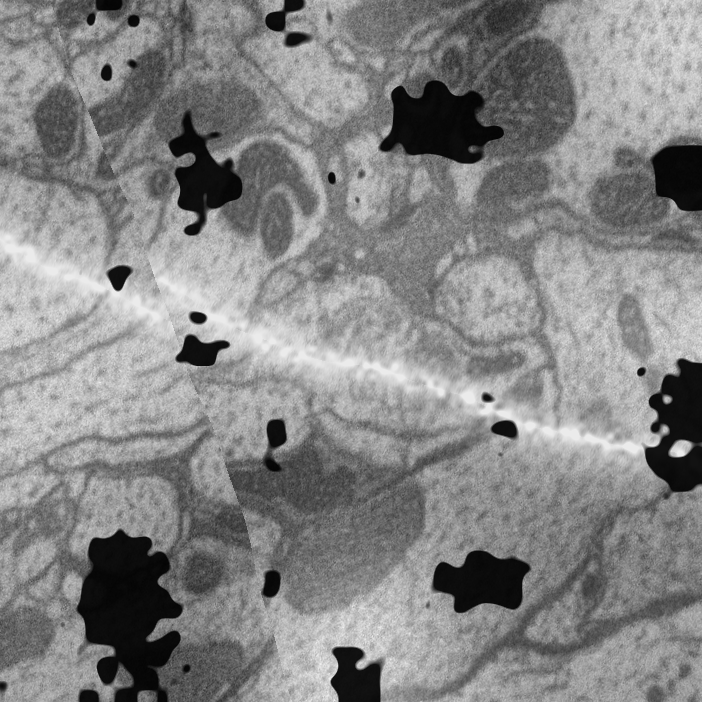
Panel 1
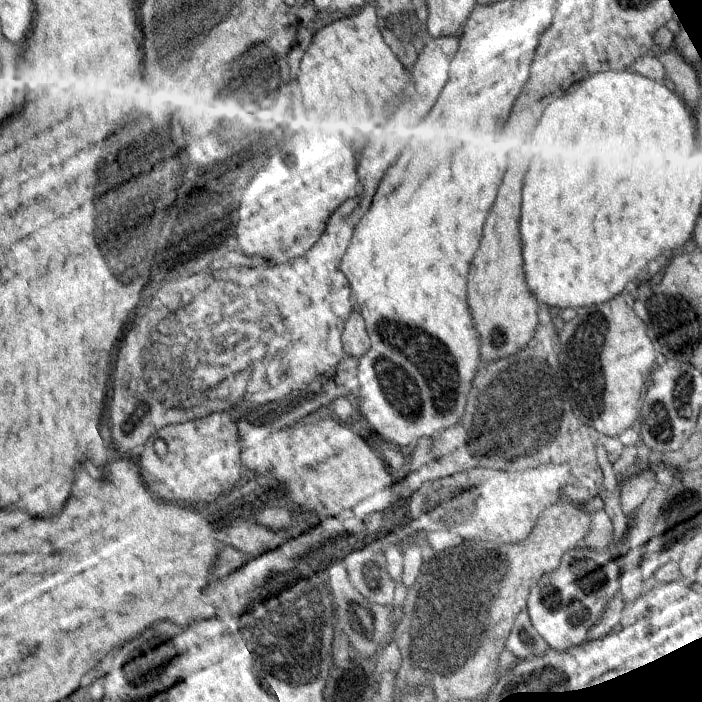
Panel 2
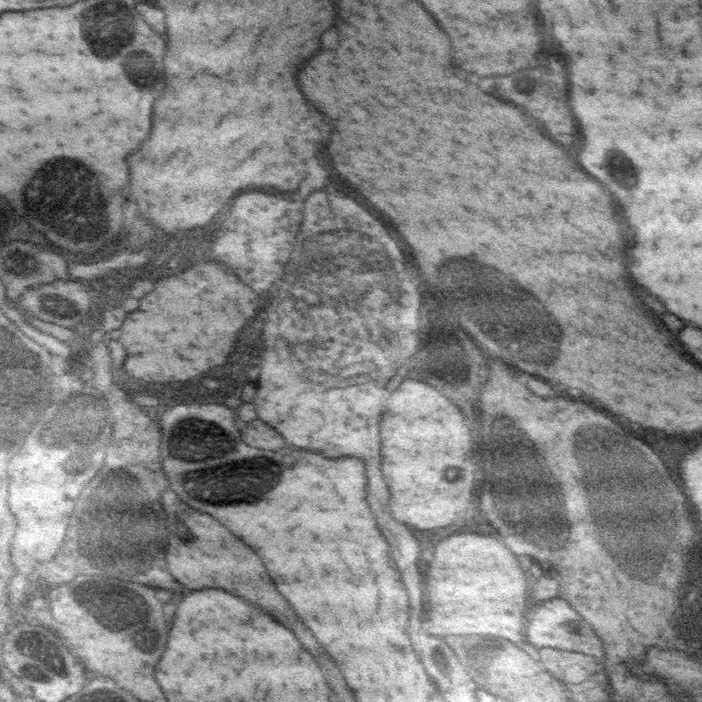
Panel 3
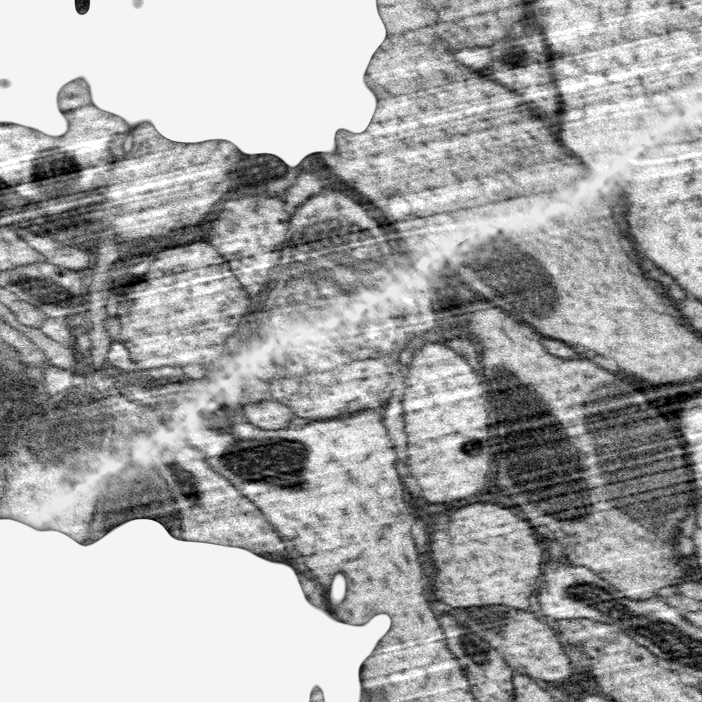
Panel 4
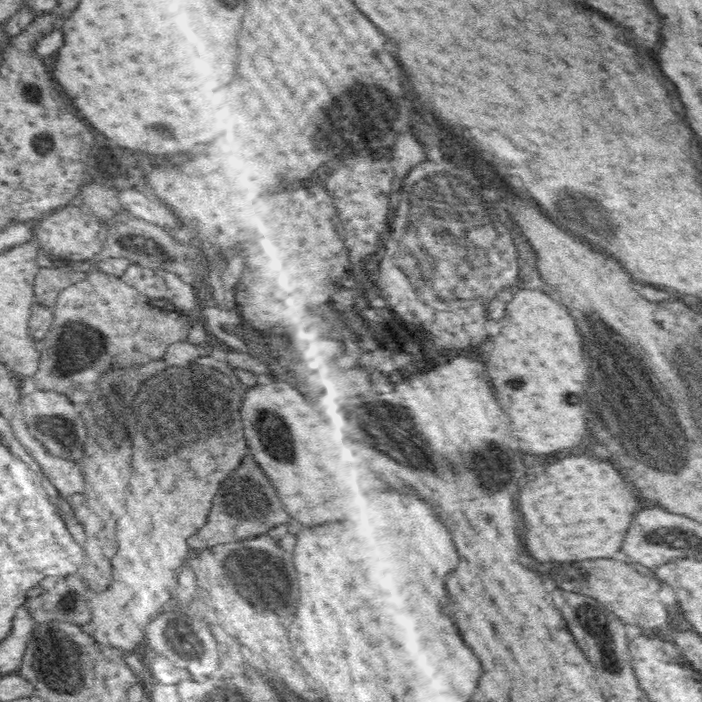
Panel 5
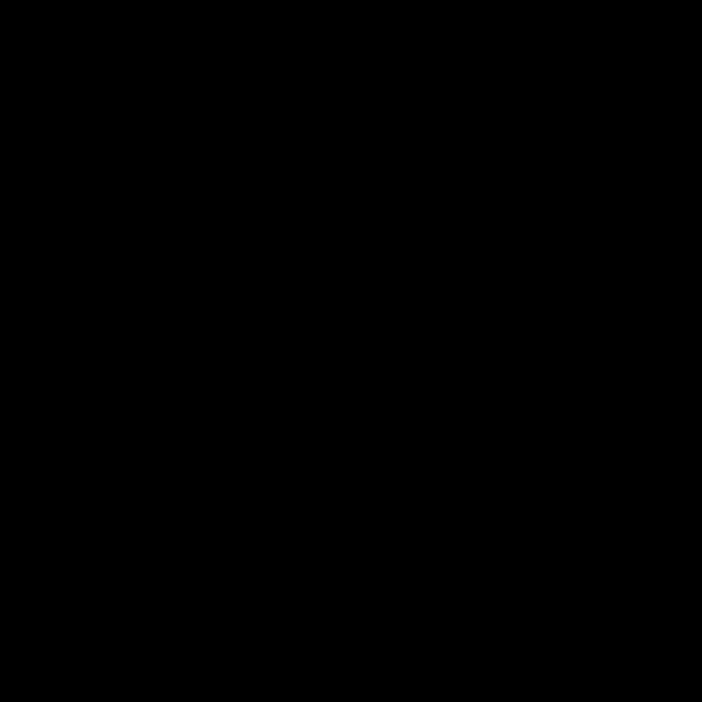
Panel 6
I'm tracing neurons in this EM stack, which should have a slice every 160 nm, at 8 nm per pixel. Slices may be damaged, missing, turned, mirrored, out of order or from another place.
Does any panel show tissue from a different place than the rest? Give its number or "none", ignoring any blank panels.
none

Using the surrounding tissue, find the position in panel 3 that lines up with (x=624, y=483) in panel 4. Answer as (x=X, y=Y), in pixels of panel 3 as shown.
(x=616, y=521)

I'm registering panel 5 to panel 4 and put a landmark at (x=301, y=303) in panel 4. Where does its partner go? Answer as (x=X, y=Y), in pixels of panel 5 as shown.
(x=399, y=240)

